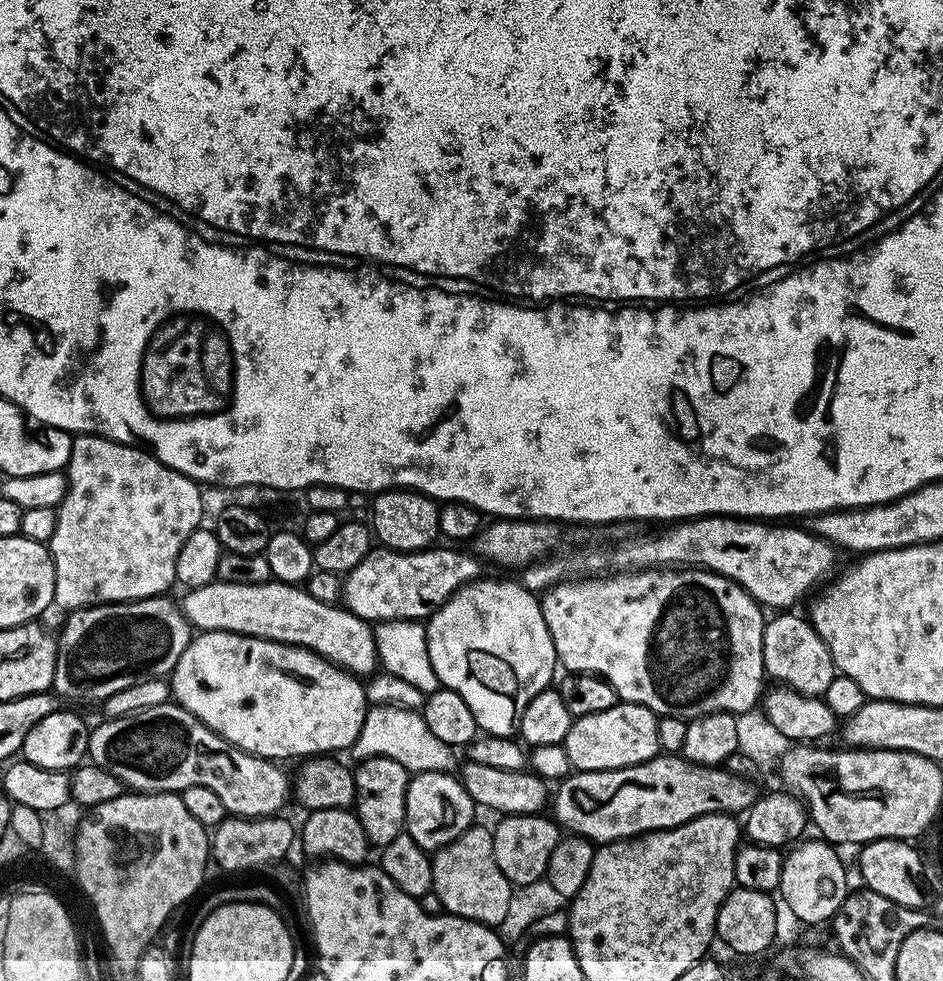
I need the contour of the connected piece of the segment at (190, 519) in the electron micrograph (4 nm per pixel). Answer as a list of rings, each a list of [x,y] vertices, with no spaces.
[[[89,432],[76,434],[72,437],[72,453],[68,459],[66,469],[68,477],[68,489],[62,498],[59,508],[56,509],[56,525],[52,539],[46,547],[52,554],[54,562],[54,574],[56,575],[55,607],[63,610],[75,610],[78,608],[90,608],[94,604],[120,604],[124,600],[141,600],[151,596],[163,596],[169,591],[168,587],[176,584],[176,567],[178,566],[178,550],[182,550],[182,542],[194,534],[194,530],[201,527],[204,516],[204,496],[201,485],[192,480],[186,474],[166,466],[153,456],[151,452],[138,448],[134,444],[123,444],[117,440],[111,440],[105,436],[95,436]]]

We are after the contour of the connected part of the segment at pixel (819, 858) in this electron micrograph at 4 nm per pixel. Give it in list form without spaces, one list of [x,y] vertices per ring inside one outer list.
[[[805,839],[797,843],[785,855],[778,889],[782,904],[784,899],[785,906],[804,924],[820,924],[823,920],[824,923],[831,921],[850,891],[847,886],[848,868],[845,858],[827,840],[815,839]]]

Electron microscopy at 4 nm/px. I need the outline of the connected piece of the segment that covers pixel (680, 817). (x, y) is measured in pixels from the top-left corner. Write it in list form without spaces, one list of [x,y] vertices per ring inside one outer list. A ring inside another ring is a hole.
[[[658,754],[652,760],[629,768],[611,768],[597,772],[573,771],[555,785],[550,796],[550,812],[561,829],[602,845],[610,844],[613,840],[642,836],[646,832],[664,832],[668,828],[677,828],[694,818],[715,812],[747,813],[754,799],[752,787],[745,777],[728,773],[723,766],[695,764],[680,754]]]

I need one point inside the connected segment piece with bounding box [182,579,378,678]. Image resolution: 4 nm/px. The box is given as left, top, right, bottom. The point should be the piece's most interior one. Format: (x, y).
(285, 613)

